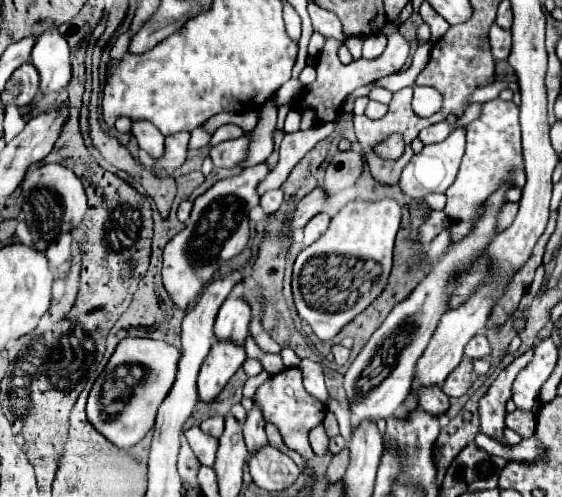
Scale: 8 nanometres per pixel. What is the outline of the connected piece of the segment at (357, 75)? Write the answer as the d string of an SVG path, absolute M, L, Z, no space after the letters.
M389 23L381 29L381 33L387 37L387 49L383 51L383 55L377 57L377 59L371 59L371 61L359 59L359 61L353 61L351 65L343 65L339 61L339 57L337 57L337 51L339 51L341 43L337 39L325 39L325 45L323 45L323 49L319 53L319 63L315 65L317 67L317 79L303 89L303 95L297 99L295 109L299 113L311 109L311 111L315 111L315 119L317 119L319 125L329 123L329 121L333 121L341 113L341 105L343 105L345 97L353 89L357 89L361 85L367 85L371 81L377 81L377 79L381 79L385 75L397 73L403 67L403 63L407 61L409 41L405 37L401 37L401 33L395 27L391 27Z

